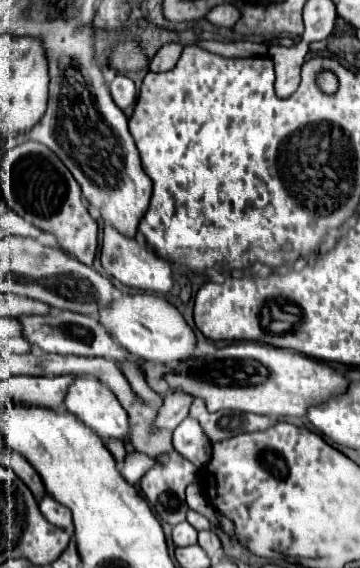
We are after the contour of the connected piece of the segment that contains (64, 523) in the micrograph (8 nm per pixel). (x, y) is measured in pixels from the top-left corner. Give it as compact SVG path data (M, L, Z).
M46 496L42 502L40 502L40 512L58 528L62 530L68 530L72 532L72 514L66 506L58 504L52 496Z

